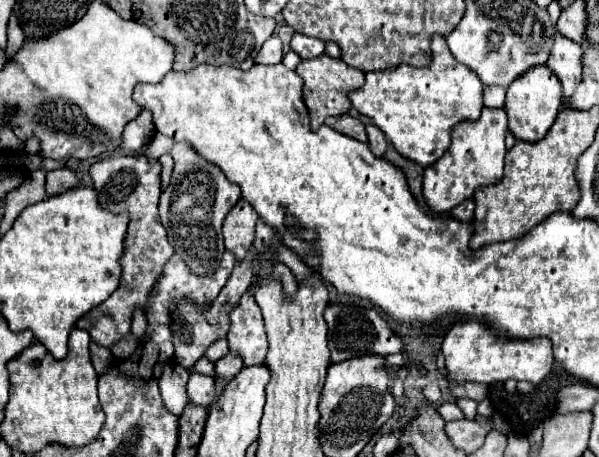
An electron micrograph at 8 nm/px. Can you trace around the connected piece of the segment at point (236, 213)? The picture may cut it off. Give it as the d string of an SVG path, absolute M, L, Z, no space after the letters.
M240 200L226 216L224 220L224 246L228 252L232 252L236 256L236 264L240 264L244 260L244 256L248 254L252 242L254 242L254 226L256 226L258 214L256 210Z

